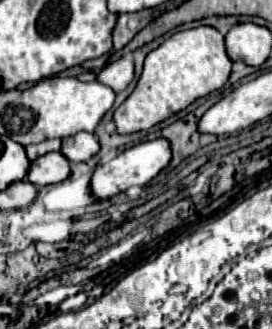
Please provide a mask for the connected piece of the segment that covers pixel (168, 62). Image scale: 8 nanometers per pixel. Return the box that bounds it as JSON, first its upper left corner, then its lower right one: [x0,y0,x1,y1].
[114,27,232,133]

